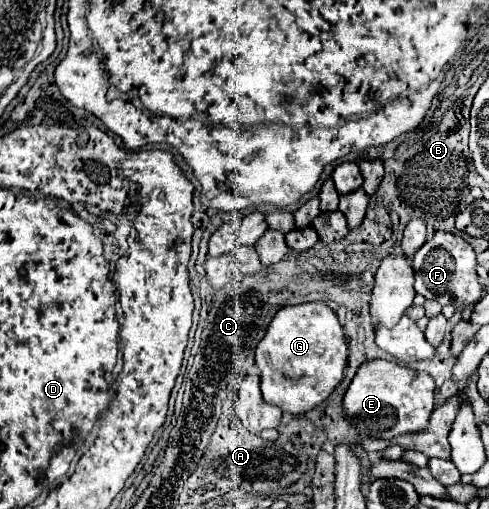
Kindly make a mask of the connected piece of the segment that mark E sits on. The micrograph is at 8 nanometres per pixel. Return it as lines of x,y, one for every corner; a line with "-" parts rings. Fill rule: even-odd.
366,361
356,371
346,395
344,409
362,437
392,439
406,433
424,431
434,411
434,379
426,371
414,371
394,361

